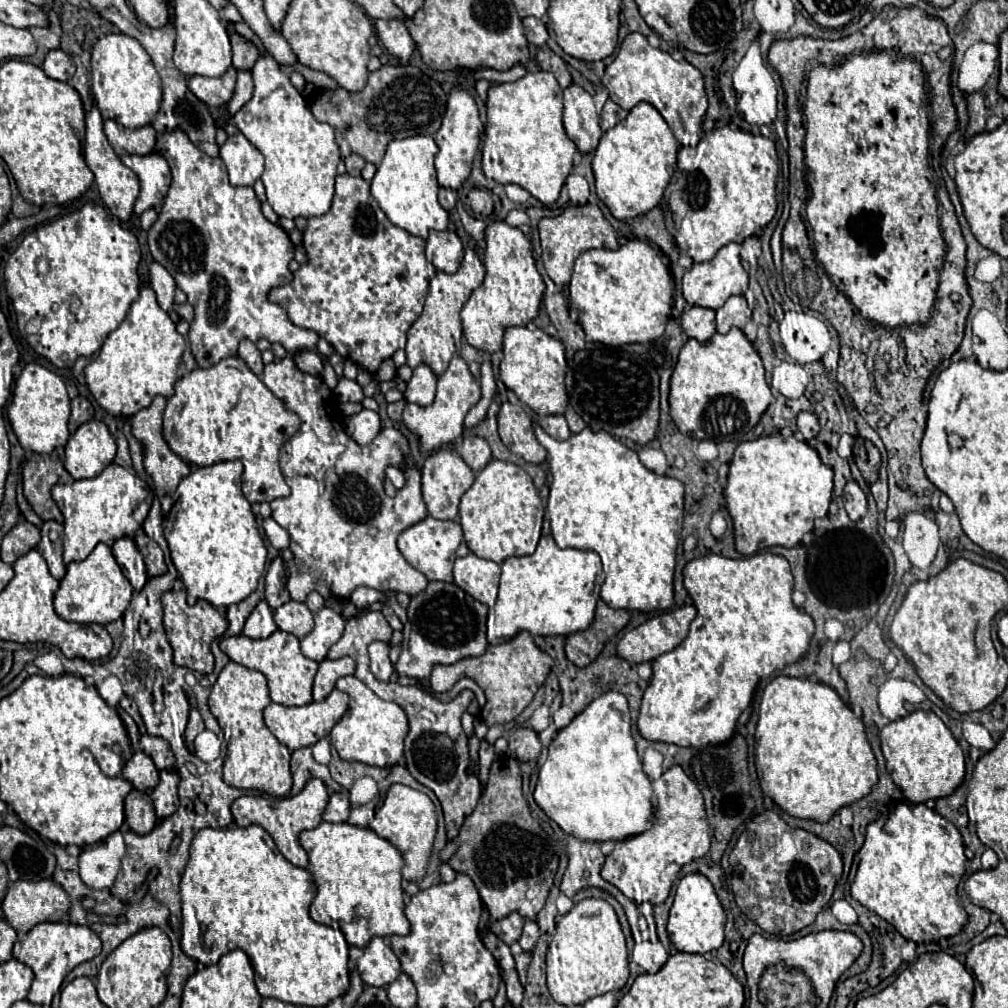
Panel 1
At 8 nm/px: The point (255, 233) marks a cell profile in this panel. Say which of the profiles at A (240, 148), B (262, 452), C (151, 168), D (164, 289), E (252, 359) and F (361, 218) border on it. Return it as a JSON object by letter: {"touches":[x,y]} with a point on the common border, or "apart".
{"A":{"touches":[228,176]},"B":{"touches":[218,362]},"C":{"touches":[170,175]},"D":{"touches":[167,271]},"E":{"touches":[242,340]},"F":{"touches":[286,311]}}

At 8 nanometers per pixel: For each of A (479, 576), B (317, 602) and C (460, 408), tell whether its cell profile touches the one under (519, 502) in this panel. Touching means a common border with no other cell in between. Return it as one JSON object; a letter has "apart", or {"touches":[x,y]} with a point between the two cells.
{"A":{"touches":[485,558]},"B":"apart","C":"apart"}

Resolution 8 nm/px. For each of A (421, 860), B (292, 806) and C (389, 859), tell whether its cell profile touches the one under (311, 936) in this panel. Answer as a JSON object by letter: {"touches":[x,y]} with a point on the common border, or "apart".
{"A":"apart","B":{"touches":[274,843]},"C":{"touches":[317,921]}}

